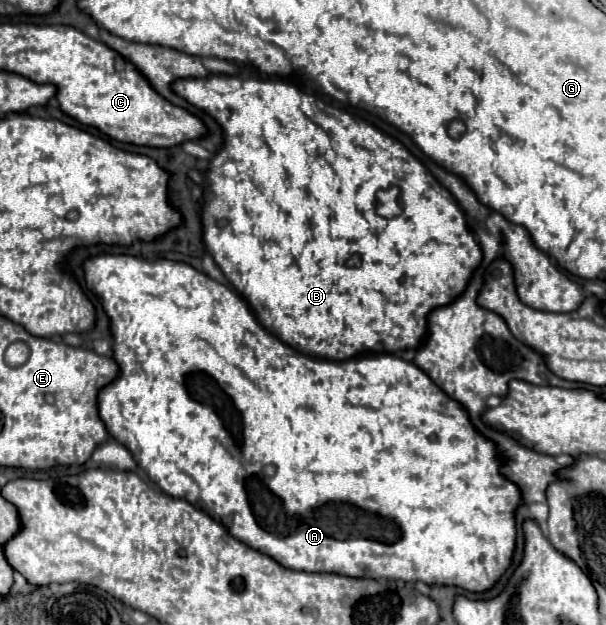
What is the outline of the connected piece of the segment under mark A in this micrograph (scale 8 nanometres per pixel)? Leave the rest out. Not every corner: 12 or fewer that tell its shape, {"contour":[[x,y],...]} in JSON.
{"contour":[[83,263],[109,437],[309,573],[487,591],[493,443],[187,263]]}

